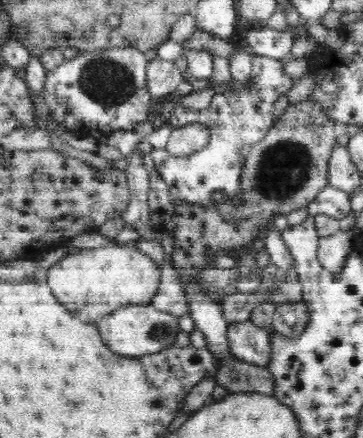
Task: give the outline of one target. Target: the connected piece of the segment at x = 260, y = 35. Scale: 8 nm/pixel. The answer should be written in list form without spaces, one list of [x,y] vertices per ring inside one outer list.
[[[262,28],[252,29],[245,39],[254,55],[282,60],[292,50],[296,37],[288,34],[287,31],[278,32],[278,30]]]

